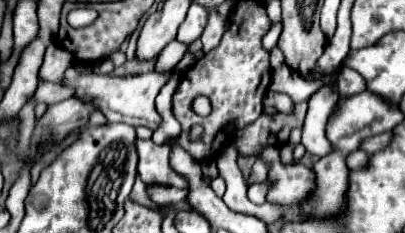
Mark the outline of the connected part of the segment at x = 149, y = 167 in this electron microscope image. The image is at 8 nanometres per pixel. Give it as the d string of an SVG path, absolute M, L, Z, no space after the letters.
M137 139L137 155L139 155L139 177L145 185L169 185L169 187L185 187L185 179L173 171L171 167L171 149L173 145L155 145L153 141Z

